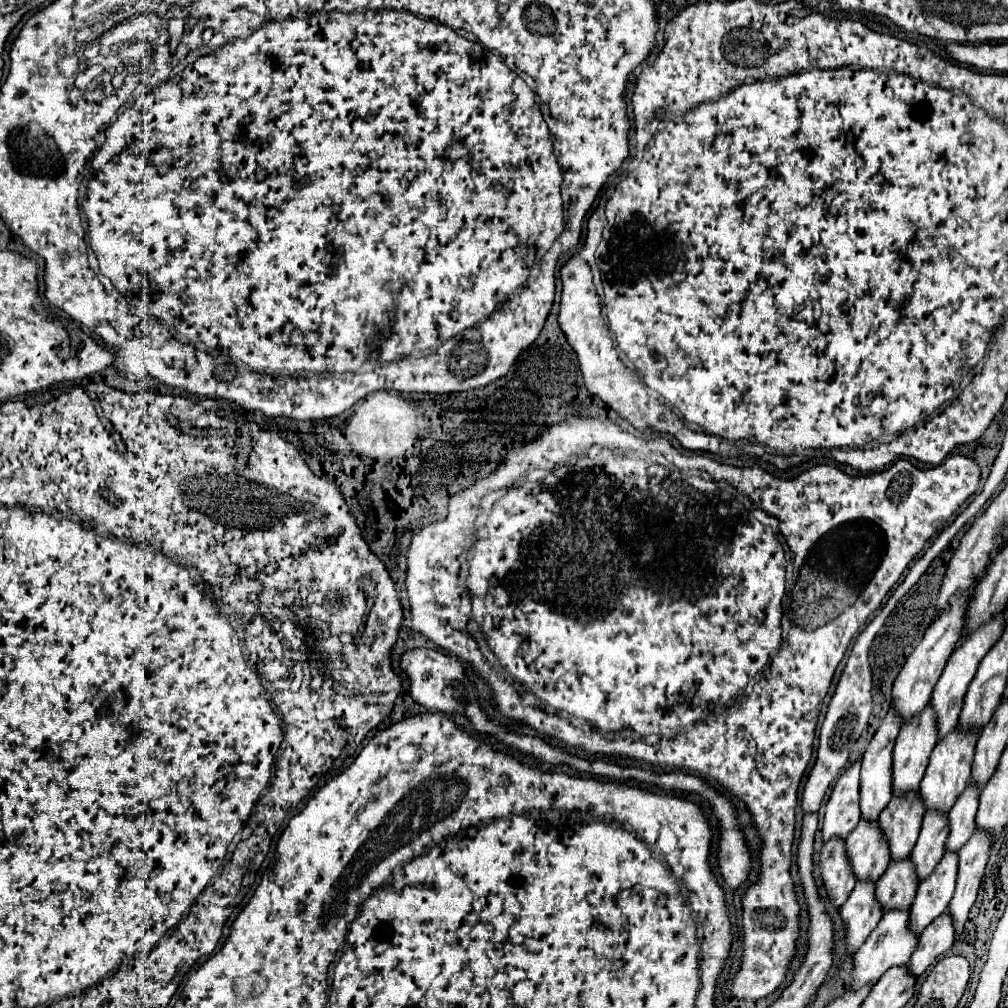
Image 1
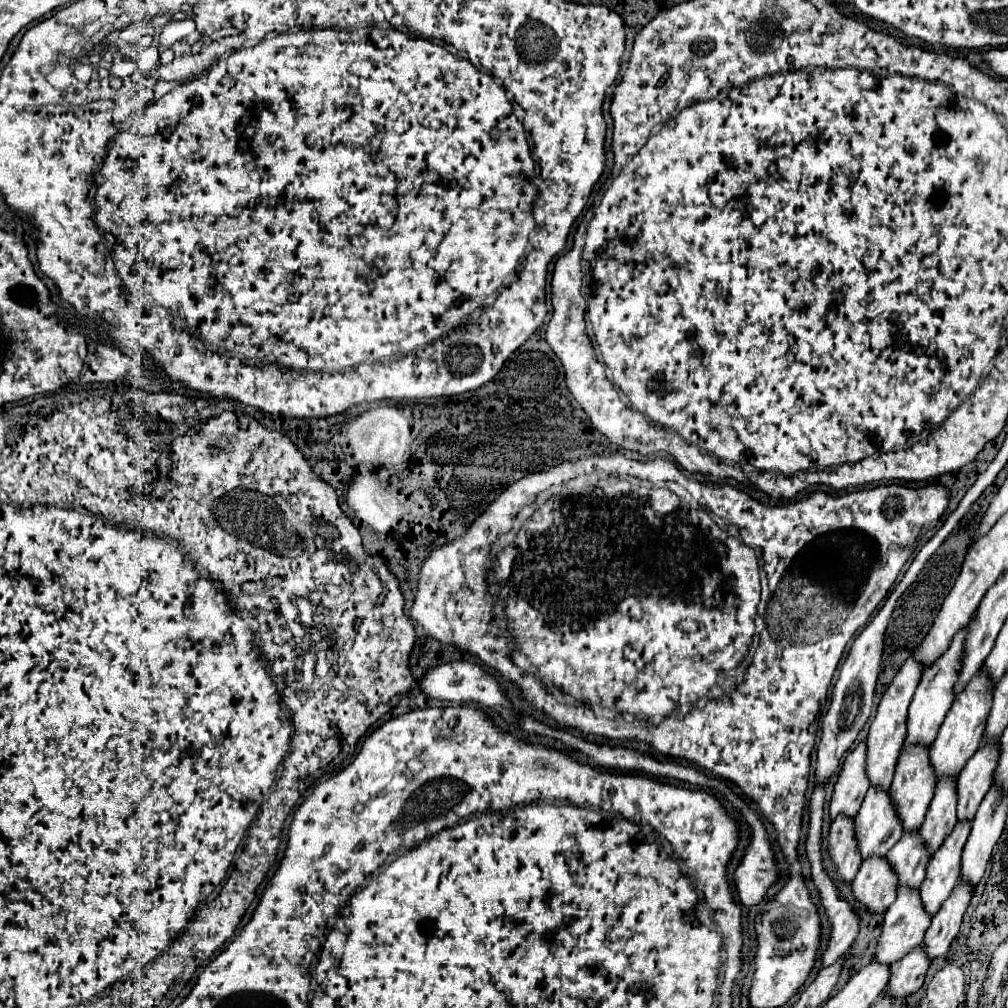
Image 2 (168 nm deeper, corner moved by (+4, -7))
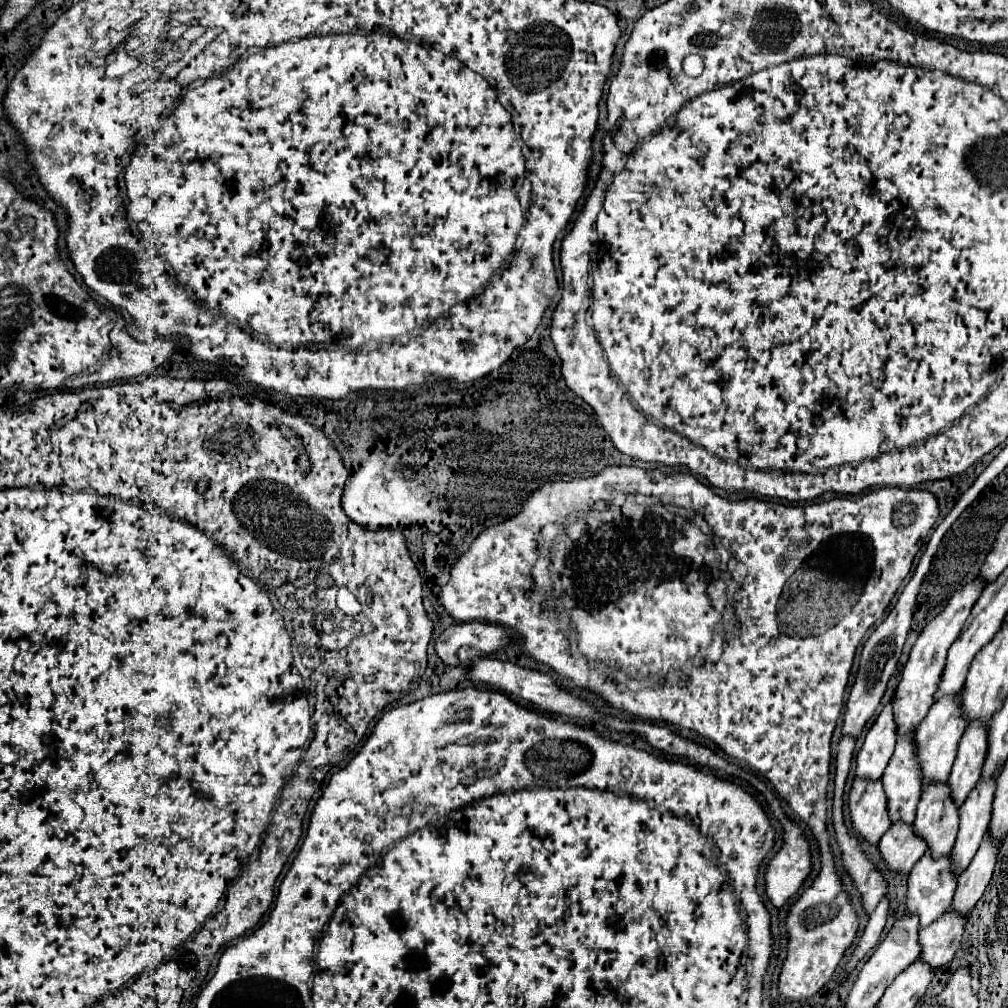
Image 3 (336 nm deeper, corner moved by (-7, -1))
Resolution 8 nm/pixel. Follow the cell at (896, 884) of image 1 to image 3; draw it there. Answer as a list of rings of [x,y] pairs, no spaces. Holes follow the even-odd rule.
[[[949,783],[923,789],[913,827],[927,841],[933,857],[943,857],[953,849],[959,829],[959,807],[949,797]]]

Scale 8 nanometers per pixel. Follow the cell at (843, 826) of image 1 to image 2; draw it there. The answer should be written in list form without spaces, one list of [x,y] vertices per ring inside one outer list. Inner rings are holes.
[[[862,741],[844,761],[842,771],[838,773],[838,781],[834,785],[832,801],[830,801],[830,821],[838,815],[846,815],[854,819],[868,791],[868,779],[864,773],[866,761],[866,743]]]

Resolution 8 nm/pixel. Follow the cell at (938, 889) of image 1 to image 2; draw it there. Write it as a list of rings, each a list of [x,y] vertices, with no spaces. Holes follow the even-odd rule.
[[[956,823],[950,837],[934,853],[926,867],[926,879],[920,887],[920,899],[930,917],[938,913],[960,879],[960,853],[968,839],[970,823]]]

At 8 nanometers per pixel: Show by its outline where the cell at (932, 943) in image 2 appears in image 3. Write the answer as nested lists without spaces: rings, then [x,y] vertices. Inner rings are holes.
[[[987,831],[977,855],[957,879],[957,891],[953,897],[953,909],[957,913],[967,915],[981,899],[985,887],[991,881],[999,849],[1001,849],[1001,839],[995,837],[991,831]]]

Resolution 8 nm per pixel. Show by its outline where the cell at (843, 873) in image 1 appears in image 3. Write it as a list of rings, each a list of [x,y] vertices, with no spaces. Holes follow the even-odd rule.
[[[855,779],[849,793],[849,811],[853,817],[853,829],[859,837],[877,845],[883,833],[891,827],[887,797],[881,779]]]

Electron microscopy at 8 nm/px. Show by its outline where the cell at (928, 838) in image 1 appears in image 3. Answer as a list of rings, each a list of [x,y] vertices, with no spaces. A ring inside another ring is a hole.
[[[969,725],[959,741],[959,751],[949,775],[951,795],[957,805],[963,805],[969,791],[981,777],[981,761],[985,761],[985,741],[987,725]]]

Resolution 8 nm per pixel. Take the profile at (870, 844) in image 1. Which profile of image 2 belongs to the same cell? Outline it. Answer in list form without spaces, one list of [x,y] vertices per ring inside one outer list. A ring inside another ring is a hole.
[[[874,787],[868,789],[866,799],[864,799],[864,803],[854,819],[854,835],[856,835],[856,843],[858,843],[862,859],[868,859],[874,855],[886,857],[886,853],[898,843],[898,839],[902,837],[902,825],[898,823],[896,811],[894,811],[892,801],[890,801],[886,791],[880,791]]]

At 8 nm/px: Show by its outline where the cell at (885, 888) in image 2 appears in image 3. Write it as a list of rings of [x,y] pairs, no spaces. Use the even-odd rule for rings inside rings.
[[[895,821],[881,837],[879,849],[885,865],[895,873],[909,873],[927,851],[927,845],[913,833],[913,825]]]

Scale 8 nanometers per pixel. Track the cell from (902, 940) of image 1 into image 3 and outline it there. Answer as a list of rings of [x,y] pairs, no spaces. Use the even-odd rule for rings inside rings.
[[[925,851],[909,875],[907,911],[917,913],[921,927],[925,927],[951,907],[955,887],[957,873],[949,869],[949,857],[937,861],[929,851]]]

